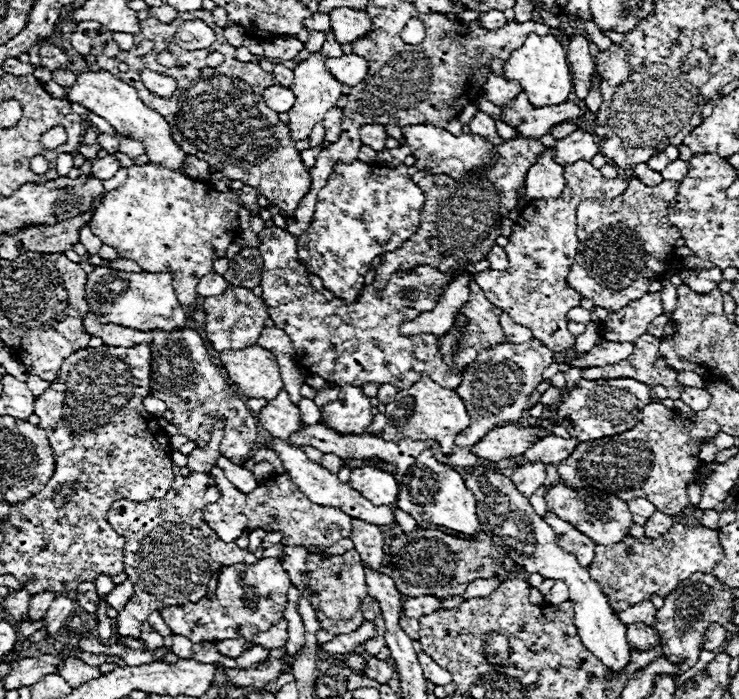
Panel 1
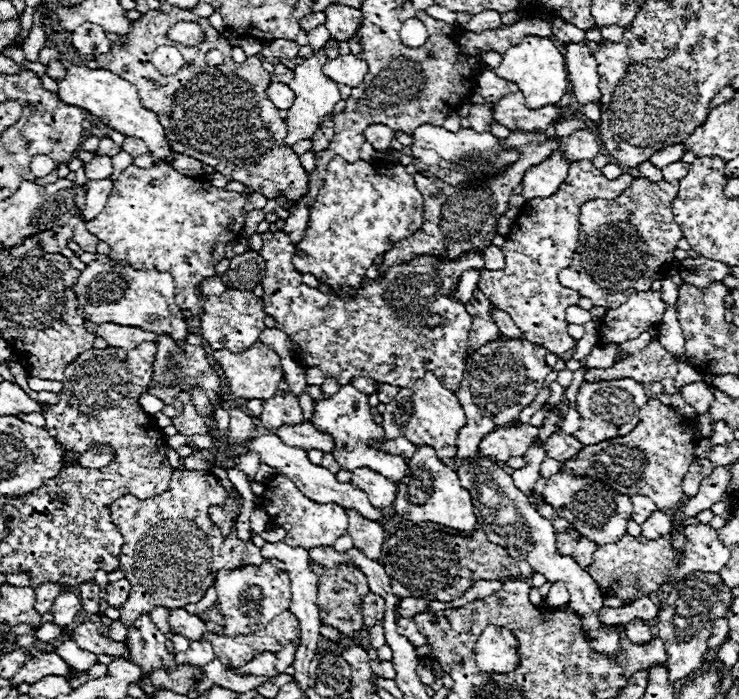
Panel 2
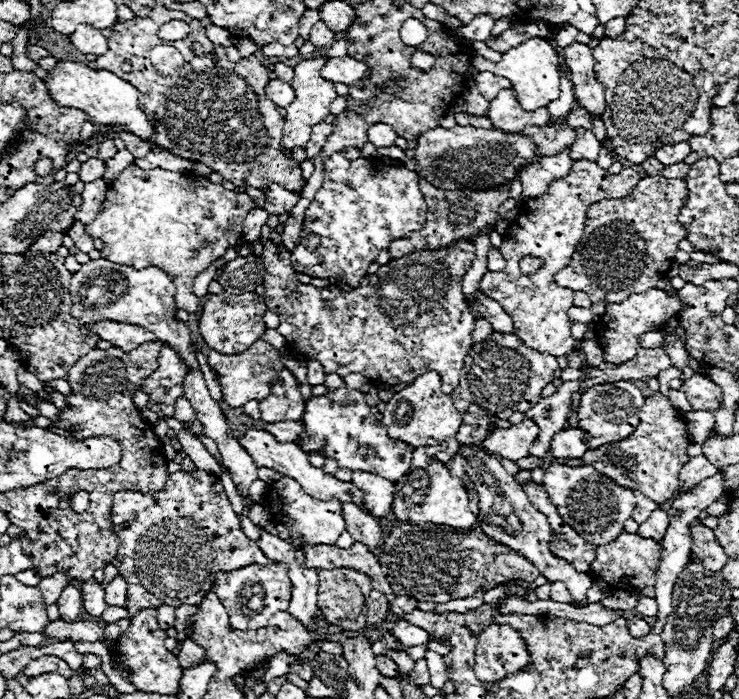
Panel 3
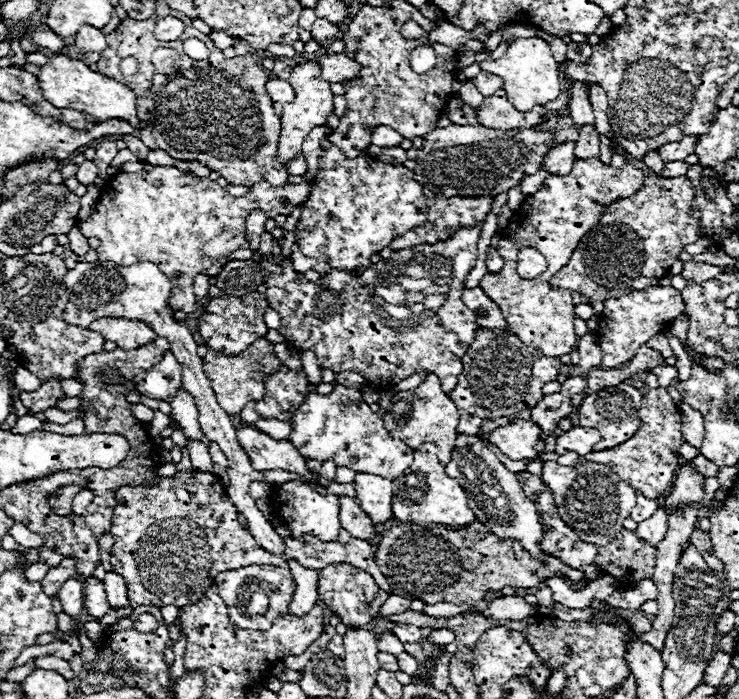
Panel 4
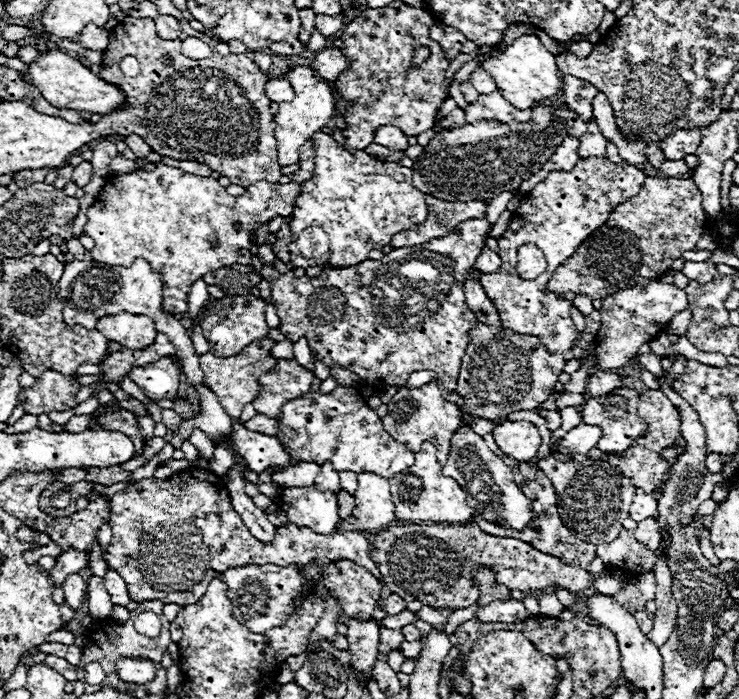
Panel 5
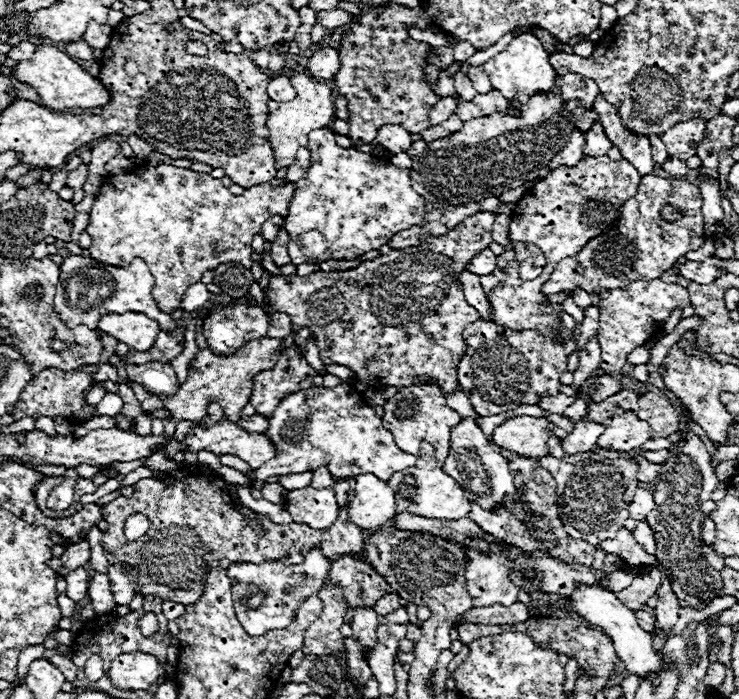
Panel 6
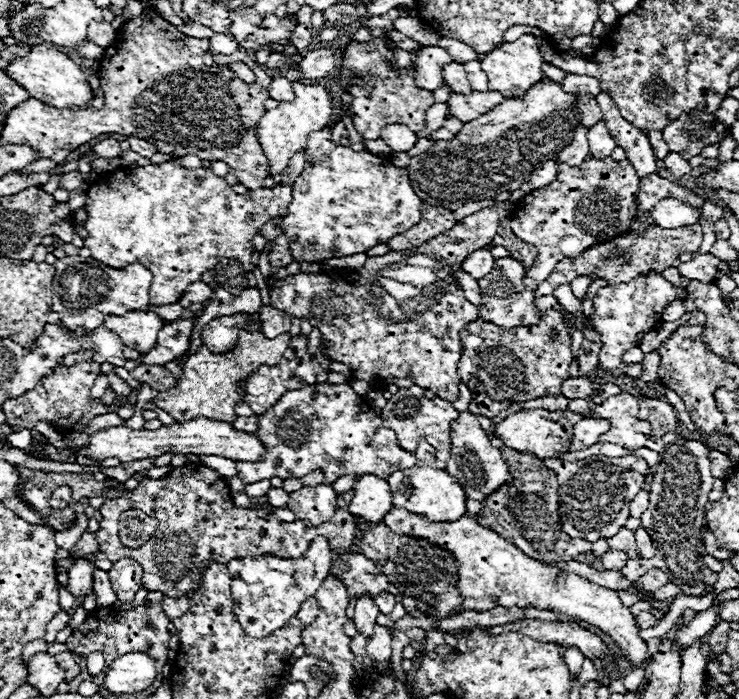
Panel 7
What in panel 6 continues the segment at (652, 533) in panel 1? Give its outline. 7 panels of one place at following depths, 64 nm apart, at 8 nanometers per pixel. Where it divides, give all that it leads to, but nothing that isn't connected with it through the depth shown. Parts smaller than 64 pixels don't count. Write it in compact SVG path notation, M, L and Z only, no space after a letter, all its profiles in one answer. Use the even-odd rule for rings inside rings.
M638 522L636 530L634 530L634 536L636 536L636 542L638 542L648 554L654 554L654 552L656 552L656 542L654 542L652 530L648 528L646 522Z

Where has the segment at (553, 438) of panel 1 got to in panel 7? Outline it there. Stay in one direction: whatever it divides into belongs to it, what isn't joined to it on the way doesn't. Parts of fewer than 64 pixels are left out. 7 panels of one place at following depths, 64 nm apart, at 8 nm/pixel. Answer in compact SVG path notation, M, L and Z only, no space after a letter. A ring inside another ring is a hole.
M582 418L576 428L574 428L574 438L572 438L572 446L570 450L584 450L592 444L598 442L598 438L608 432L610 428L610 420L604 418Z

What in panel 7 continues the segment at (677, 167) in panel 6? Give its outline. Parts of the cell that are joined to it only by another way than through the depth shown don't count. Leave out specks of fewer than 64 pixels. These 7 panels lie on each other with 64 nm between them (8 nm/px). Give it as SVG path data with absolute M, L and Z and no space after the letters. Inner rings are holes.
M670 152L670 154L664 158L664 162L666 162L666 170L668 170L670 174L674 174L674 176L686 176L686 174L690 174L690 170L692 170L690 162L684 160L680 154L672 154L672 152Z

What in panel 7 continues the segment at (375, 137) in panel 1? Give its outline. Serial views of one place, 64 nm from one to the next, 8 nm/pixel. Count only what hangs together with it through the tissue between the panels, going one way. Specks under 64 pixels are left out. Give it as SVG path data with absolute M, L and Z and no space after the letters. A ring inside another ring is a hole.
M388 124L388 128L384 128L382 136L380 136L396 154L398 152L408 152L416 146L418 136L416 132L412 132L408 126L404 124Z

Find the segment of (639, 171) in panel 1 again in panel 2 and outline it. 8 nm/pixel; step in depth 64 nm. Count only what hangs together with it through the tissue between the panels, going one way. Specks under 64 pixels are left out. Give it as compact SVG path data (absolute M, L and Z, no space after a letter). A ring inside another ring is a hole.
M646 160L644 164L640 164L638 170L640 170L640 174L642 174L644 178L648 178L648 180L660 180L660 178L662 178L660 168L654 166L654 164L650 164L650 160Z

